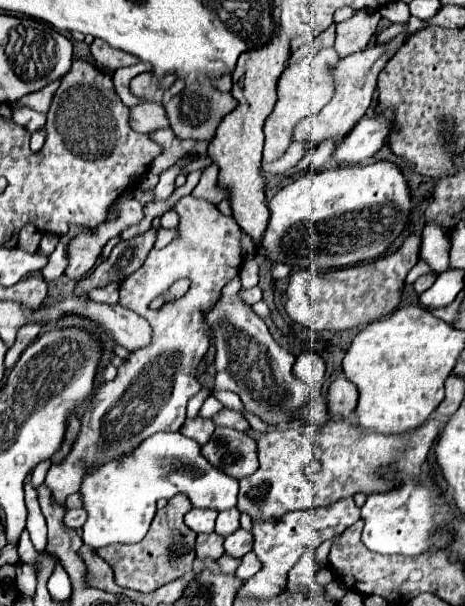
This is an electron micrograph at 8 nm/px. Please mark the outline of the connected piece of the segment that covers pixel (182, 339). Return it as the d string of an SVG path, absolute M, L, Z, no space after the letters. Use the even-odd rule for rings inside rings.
M187 195L179 199L175 211L181 217L179 237L163 249L153 249L143 267L119 287L119 305L149 321L153 329L151 343L131 351L119 367L117 377L109 383L101 383L81 417L81 431L73 449L61 463L49 467L45 485L59 505L63 505L71 493L79 491L85 465L101 465L113 457L121 457L153 433L179 431L185 421L187 401L201 389L195 373L211 343L205 315L219 301L225 283L241 269L241 233L233 217L225 217L205 199ZM181 277L191 279L191 289L187 291L191 299L181 297L161 311L151 311L151 299L165 293Z

